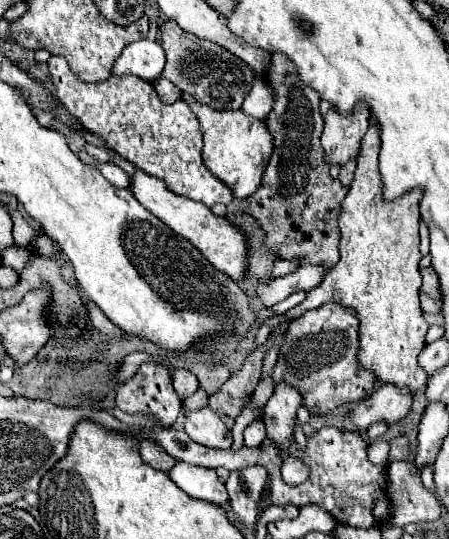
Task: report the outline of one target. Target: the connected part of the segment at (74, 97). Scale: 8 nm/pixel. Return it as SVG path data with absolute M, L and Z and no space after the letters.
M52 56L48 60L48 70L56 86L58 100L82 124L82 128L102 136L106 146L118 156L128 158L128 162L134 162L134 166L146 174L160 178L168 190L178 196L202 202L208 208L214 204L228 206L232 202L230 190L220 180L214 180L202 164L202 130L198 118L194 118L194 112L184 100L176 100L174 104L162 102L154 86L138 76L110 76L104 82L86 84L70 70L62 56Z

